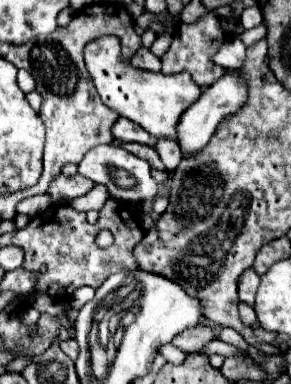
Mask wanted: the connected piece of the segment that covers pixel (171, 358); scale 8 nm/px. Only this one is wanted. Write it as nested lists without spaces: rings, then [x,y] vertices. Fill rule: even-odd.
[[[166,344],[164,348],[160,348],[160,354],[162,354],[168,362],[172,362],[172,364],[182,364],[184,358],[186,358],[186,354],[184,354],[180,348],[172,346],[172,344]]]

